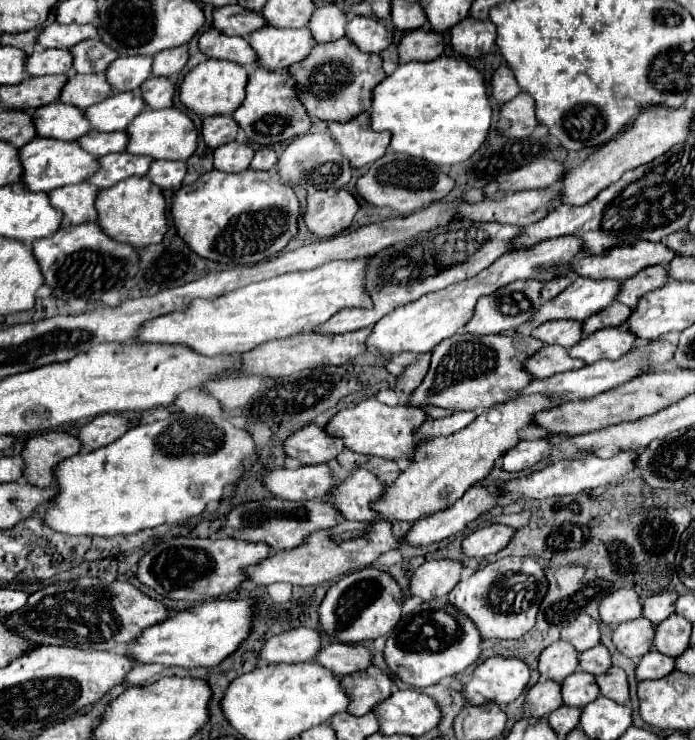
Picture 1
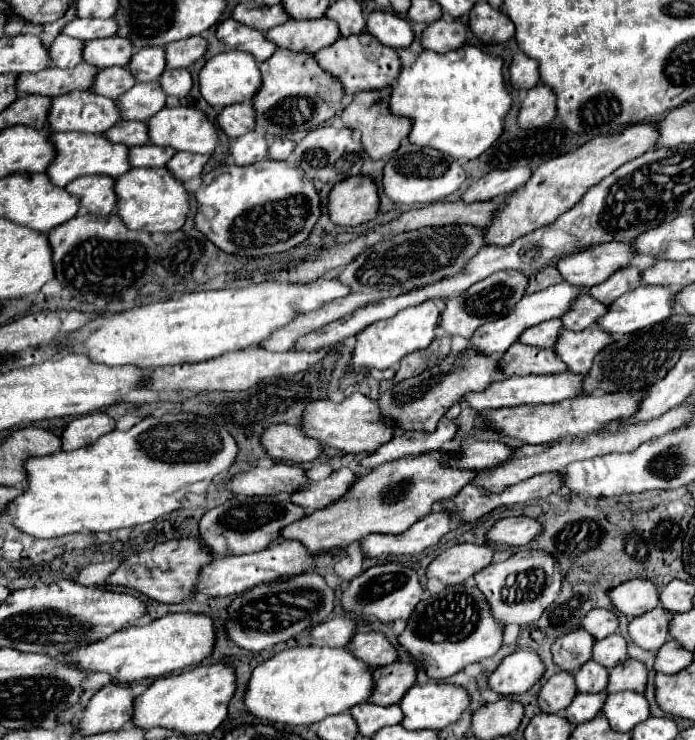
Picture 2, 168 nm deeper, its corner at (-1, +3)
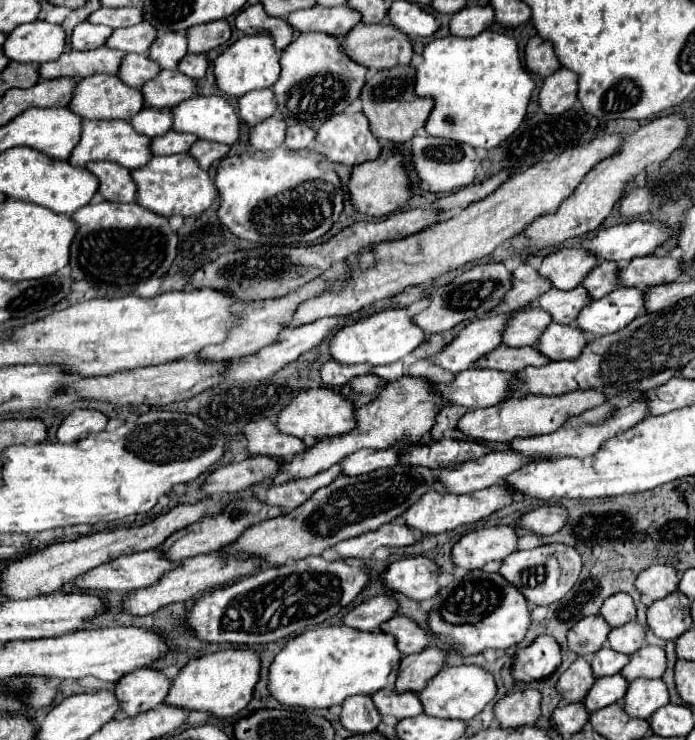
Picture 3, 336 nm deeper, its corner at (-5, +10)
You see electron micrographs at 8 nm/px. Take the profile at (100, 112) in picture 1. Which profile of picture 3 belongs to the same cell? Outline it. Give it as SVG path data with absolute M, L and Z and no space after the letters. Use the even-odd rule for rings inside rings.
M161 71L159 77L153 81L147 81L141 87L141 93L145 93L147 107L175 107L181 101L193 97L197 93L197 81L189 79L187 75L173 71Z

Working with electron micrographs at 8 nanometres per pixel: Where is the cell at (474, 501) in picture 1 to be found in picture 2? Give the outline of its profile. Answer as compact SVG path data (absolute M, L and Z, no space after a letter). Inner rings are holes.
M435 510L421 518L403 534L373 534L361 540L361 550L369 558L397 556L397 554L419 554L425 548L437 544L453 526L457 518L447 510Z

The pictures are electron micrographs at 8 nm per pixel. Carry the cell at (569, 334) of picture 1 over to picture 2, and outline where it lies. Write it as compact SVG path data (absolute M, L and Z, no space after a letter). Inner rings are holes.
M547 320L545 324L537 324L537 326L529 328L529 330L525 330L519 336L519 342L529 344L529 346L539 346L539 348L553 350L561 330L563 330L563 322L561 320Z

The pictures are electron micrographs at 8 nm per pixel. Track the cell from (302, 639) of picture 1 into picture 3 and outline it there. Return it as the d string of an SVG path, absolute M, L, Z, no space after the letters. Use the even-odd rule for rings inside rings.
M377 595L361 603L353 611L349 611L343 623L361 631L379 631L381 623L397 615L397 609L399 609L399 603L391 595Z

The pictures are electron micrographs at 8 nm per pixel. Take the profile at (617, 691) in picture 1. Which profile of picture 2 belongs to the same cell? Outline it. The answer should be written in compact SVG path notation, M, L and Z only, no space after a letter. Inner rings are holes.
M625 660L623 664L615 666L609 672L609 684L607 692L621 692L621 690L631 690L631 692L643 692L647 684L647 670L639 660Z

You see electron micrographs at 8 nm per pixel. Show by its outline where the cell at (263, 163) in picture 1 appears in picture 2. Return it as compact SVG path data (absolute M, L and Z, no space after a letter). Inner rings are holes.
M275 140L271 146L269 146L269 152L267 152L267 158L271 160L287 160L293 152L295 144L291 140Z

